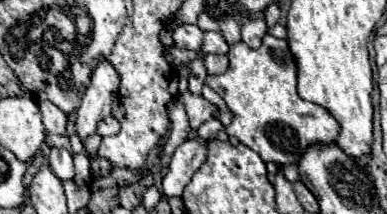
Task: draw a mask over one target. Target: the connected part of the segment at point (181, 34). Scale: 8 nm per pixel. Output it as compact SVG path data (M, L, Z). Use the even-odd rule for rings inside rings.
M180 25L174 31L174 43L180 49L192 49L198 51L204 41L204 31L198 29L198 25Z

